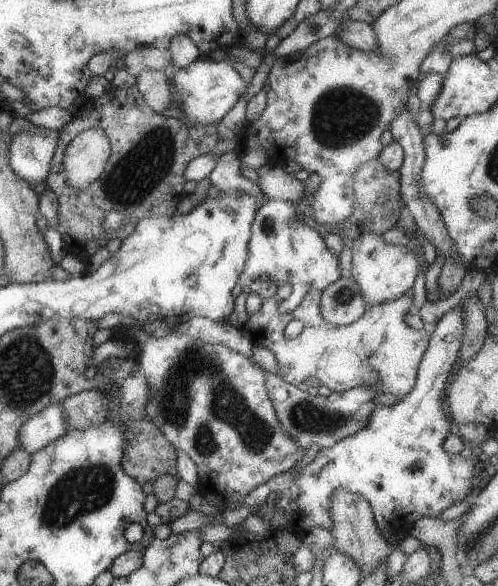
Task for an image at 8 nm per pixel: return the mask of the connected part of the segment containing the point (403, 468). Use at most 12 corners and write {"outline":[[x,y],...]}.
{"outline":[[462,304],[440,318],[414,389],[238,505],[331,530],[335,491],[361,494],[389,539],[469,497],[447,454],[446,384]]}

